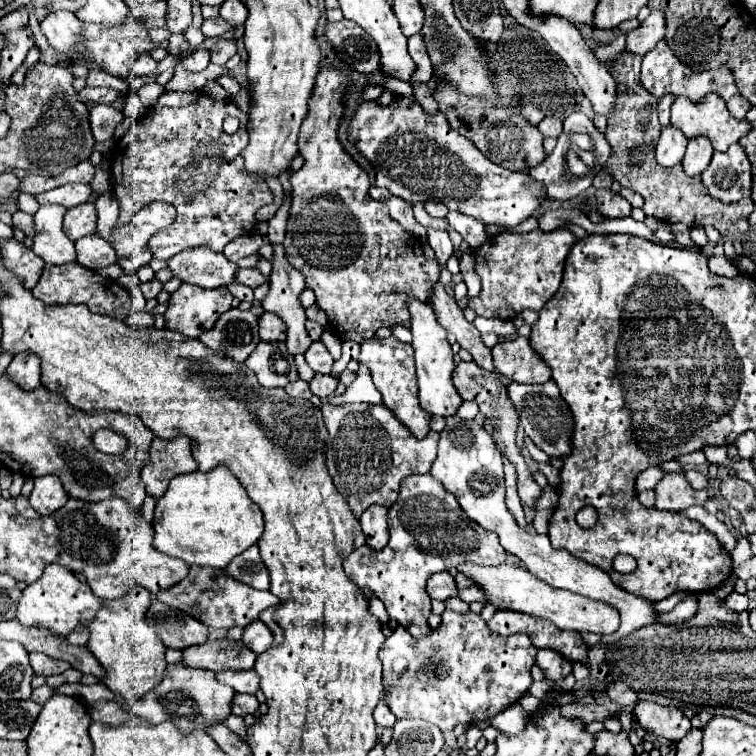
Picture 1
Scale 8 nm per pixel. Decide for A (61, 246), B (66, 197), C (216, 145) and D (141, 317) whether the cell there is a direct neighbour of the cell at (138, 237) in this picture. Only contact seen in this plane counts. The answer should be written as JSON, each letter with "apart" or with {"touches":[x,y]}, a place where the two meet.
{"A":"apart","B":"apart","C":{"touches":[161,229]},"D":"apart"}

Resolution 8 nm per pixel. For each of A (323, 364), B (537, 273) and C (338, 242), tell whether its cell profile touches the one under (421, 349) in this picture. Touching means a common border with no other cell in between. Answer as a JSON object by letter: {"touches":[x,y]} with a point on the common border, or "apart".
{"A":"apart","B":"apart","C":{"touches":[409,309]}}

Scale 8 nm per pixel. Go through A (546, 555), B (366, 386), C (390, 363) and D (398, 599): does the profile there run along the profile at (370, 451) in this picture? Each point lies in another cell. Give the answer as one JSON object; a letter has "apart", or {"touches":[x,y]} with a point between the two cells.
{"A":{"touches":[436,453]},"B":{"touches":[352,403]},"C":{"touches":[404,424]},"D":{"touches":[401,483]}}

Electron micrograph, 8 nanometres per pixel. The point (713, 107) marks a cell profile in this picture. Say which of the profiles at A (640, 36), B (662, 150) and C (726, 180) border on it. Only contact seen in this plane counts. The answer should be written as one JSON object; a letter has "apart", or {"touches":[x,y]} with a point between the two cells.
{"A":"apart","B":{"touches":[681,131]},"C":{"touches":[727,147]}}

